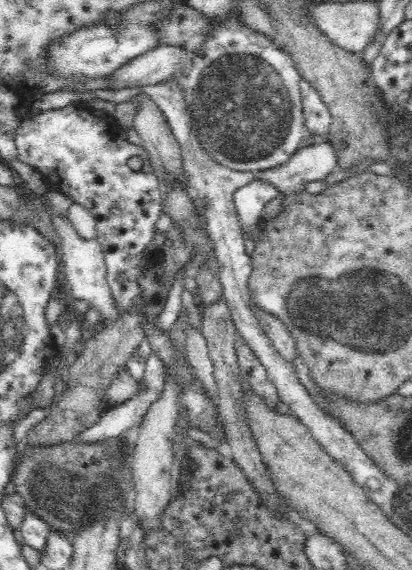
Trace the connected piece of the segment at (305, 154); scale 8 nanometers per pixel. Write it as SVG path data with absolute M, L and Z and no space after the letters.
M328 141L302 147L288 163L254 172L254 179L268 181L278 187L279 197L301 192L307 183L325 179L338 169L339 159L335 148Z

